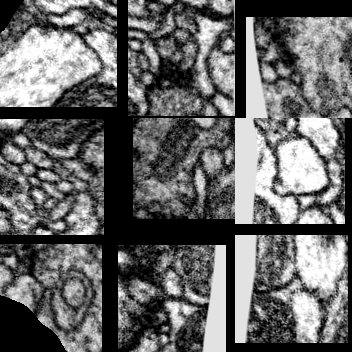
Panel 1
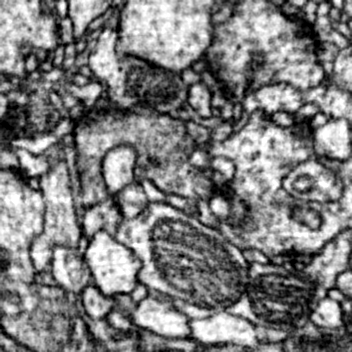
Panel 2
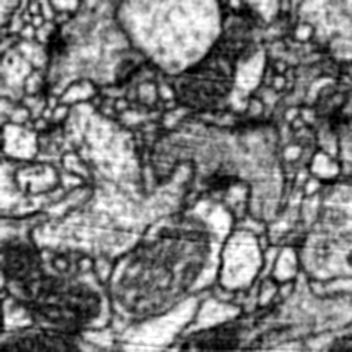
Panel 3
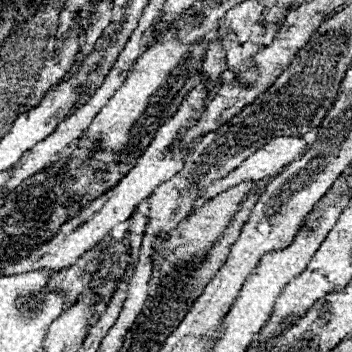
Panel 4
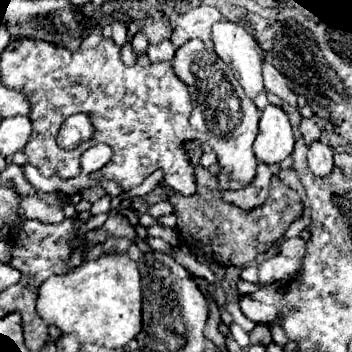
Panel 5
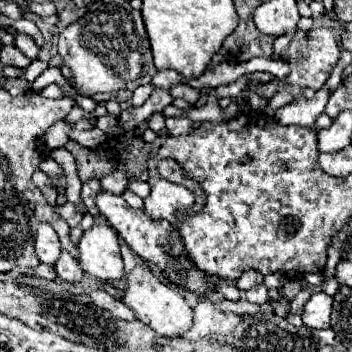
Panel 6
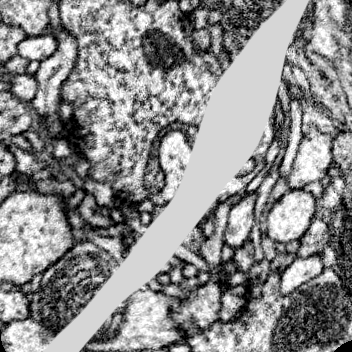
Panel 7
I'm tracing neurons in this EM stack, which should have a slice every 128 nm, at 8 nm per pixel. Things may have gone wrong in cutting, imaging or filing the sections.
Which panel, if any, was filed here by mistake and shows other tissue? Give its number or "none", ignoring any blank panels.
4

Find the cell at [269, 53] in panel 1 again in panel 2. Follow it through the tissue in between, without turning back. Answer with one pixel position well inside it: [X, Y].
[8, 161]

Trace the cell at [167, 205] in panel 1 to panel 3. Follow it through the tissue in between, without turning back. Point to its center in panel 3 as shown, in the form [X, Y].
[246, 152]

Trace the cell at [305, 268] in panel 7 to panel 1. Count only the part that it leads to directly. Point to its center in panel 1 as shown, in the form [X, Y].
[314, 122]

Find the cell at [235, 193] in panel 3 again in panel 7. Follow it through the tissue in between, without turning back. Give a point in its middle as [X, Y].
[243, 258]

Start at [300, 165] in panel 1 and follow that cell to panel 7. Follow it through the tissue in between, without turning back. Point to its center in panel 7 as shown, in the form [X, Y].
[291, 214]

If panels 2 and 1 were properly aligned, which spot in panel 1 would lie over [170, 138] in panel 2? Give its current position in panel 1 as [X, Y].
[154, 139]

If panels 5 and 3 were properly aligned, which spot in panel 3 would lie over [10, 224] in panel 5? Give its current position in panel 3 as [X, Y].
[49, 69]

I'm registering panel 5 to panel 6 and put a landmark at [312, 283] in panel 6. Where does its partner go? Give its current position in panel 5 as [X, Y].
[112, 15]

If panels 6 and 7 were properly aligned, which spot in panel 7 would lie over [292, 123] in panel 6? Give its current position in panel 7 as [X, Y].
[61, 96]

